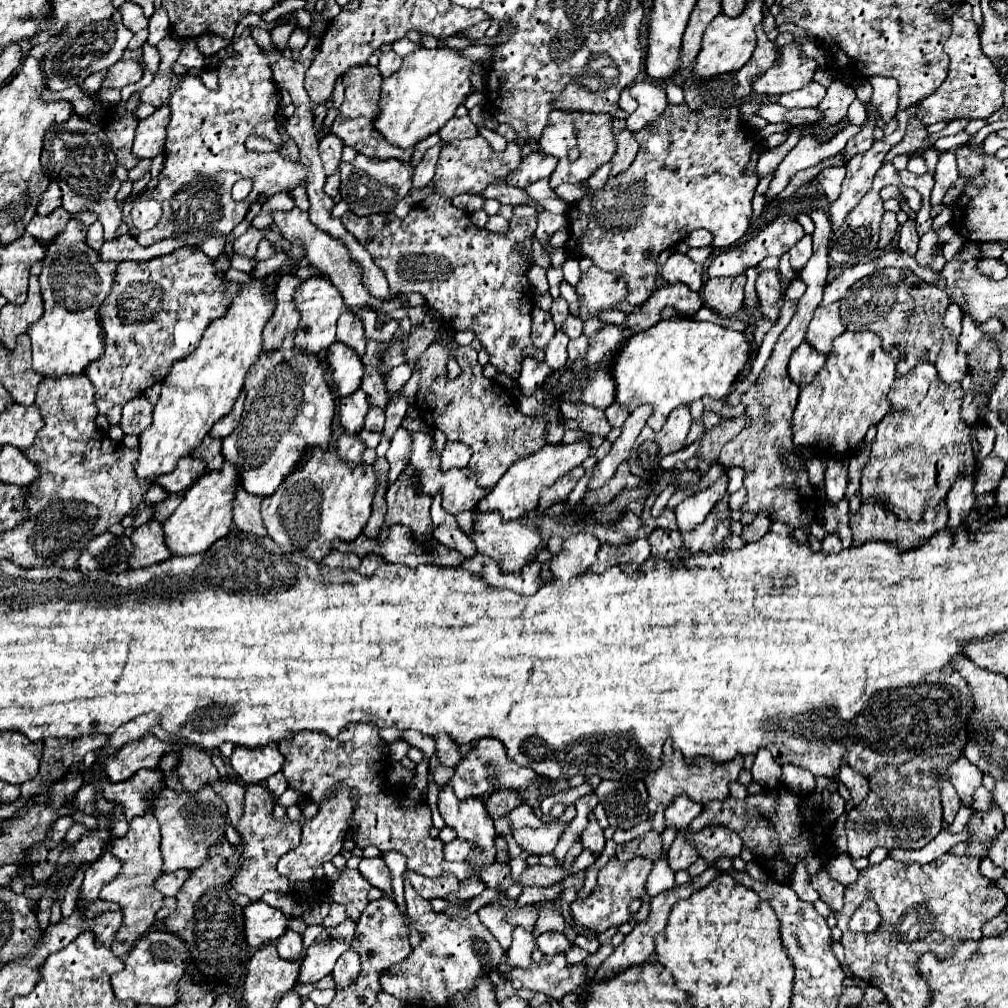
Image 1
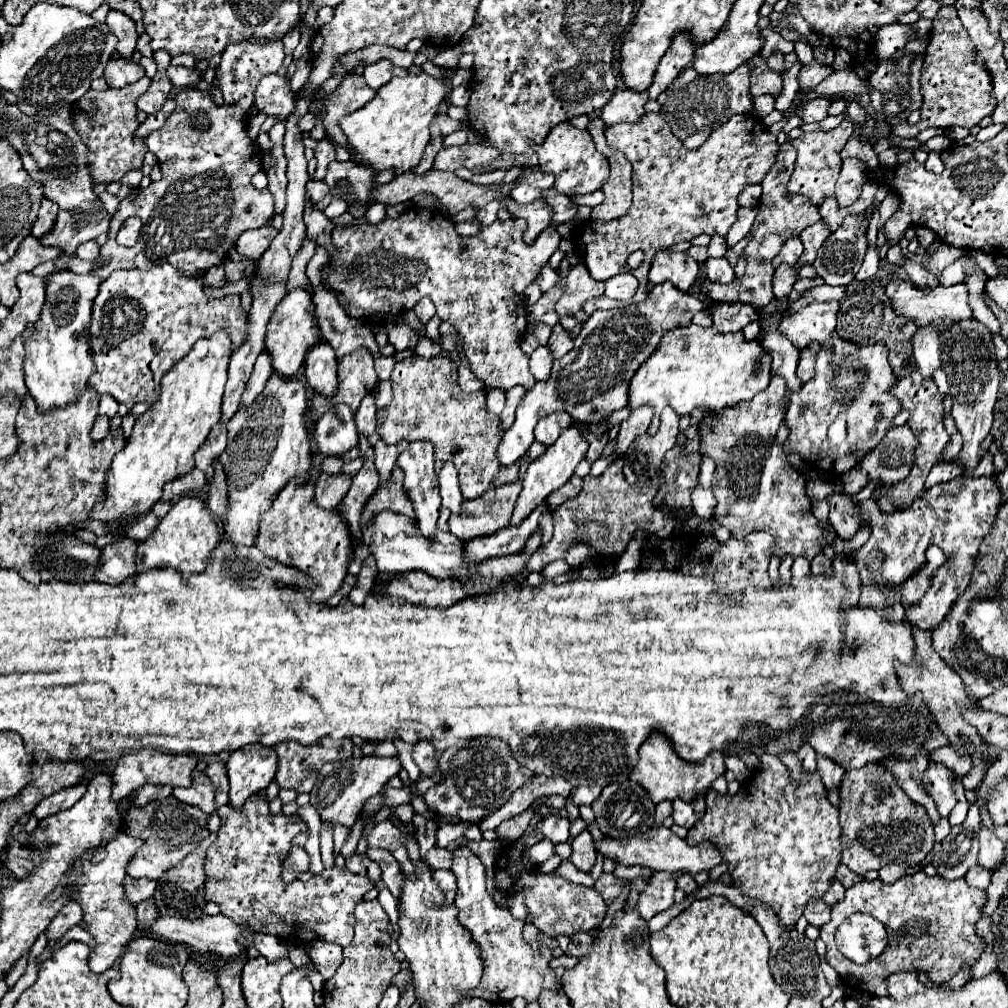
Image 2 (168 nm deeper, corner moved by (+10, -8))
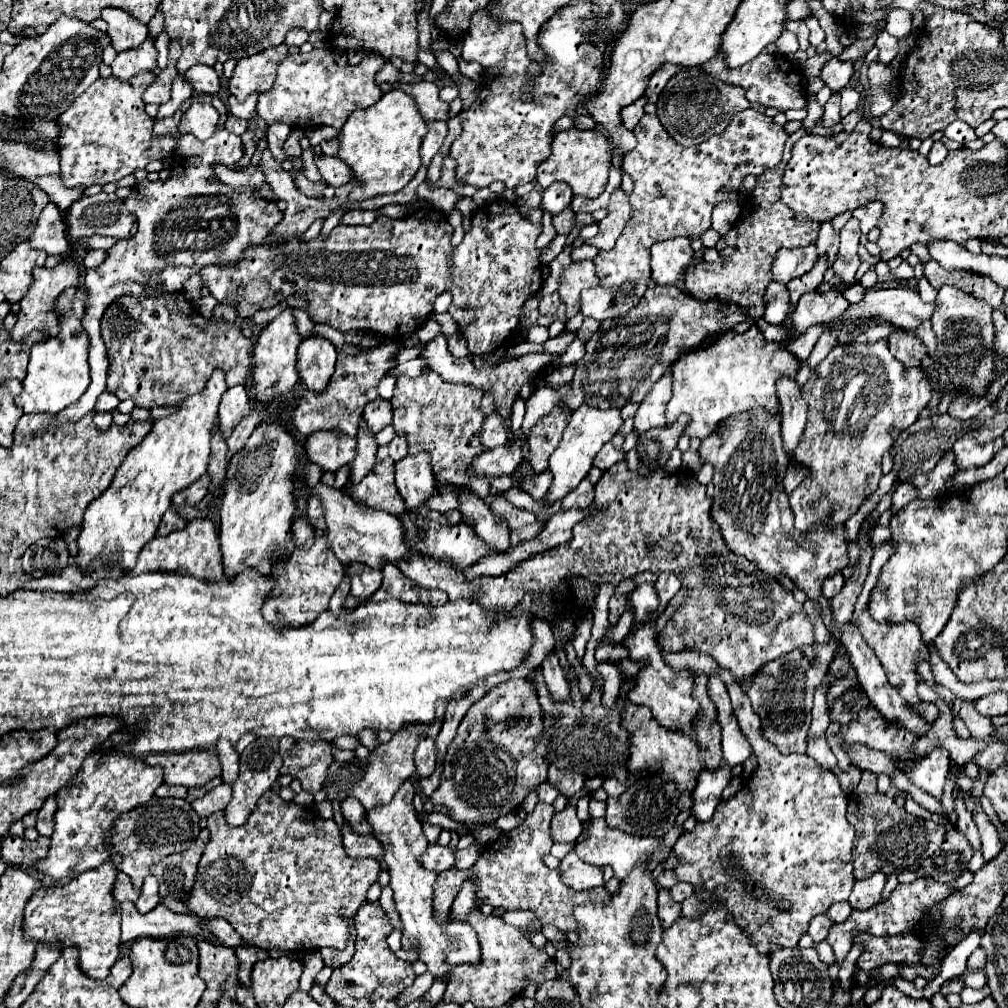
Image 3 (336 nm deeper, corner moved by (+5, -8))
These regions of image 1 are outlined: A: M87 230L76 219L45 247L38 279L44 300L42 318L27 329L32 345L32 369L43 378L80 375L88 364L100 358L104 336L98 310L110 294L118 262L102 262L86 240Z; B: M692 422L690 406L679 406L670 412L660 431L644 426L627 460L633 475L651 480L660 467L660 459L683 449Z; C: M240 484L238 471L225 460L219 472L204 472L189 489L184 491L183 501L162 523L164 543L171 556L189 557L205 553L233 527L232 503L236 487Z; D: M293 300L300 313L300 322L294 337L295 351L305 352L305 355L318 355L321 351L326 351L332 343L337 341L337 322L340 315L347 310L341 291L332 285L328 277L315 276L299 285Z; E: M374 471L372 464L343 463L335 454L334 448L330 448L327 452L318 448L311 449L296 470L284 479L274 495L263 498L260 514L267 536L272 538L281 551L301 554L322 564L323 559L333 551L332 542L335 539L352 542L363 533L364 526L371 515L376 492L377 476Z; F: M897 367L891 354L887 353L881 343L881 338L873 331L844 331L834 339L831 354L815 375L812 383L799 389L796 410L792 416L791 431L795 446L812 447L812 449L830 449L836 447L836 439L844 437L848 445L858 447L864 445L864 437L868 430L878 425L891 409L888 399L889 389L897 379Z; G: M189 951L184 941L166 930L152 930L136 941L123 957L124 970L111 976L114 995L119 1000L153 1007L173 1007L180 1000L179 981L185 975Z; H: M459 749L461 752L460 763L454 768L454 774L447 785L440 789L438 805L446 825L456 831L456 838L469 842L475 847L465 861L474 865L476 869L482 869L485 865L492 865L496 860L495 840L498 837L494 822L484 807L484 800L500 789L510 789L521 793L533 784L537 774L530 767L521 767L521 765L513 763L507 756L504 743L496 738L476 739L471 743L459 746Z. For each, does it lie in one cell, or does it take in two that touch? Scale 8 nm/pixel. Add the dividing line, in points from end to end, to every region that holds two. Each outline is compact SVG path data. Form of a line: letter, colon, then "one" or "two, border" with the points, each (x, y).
A: one
B: one
C: one
D: one
E: one
F: one
G: one
H: two, border (447, 785), (460, 799), (474, 797), (480, 798), (483, 801)

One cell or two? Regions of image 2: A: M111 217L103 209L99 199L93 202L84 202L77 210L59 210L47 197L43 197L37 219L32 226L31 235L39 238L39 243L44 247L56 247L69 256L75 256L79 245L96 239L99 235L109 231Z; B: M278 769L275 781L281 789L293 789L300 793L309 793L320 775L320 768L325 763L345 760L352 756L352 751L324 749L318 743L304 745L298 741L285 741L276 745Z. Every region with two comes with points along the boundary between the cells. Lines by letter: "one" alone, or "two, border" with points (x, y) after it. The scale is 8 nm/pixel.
A: two, border (58, 209), (50, 228), (42, 236), (38, 237)
B: one

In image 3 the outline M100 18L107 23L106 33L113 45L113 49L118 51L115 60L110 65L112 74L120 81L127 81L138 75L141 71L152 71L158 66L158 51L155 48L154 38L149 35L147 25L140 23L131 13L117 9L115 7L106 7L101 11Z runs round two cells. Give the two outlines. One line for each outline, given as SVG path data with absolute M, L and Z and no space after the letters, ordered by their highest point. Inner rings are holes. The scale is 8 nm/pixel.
M106 7L101 11L100 18L107 23L106 33L115 51L123 52L139 47L149 35L147 25L123 9Z
M150 35L144 38L139 47L118 52L115 60L110 65L112 74L120 81L127 81L138 75L141 71L152 71L158 63L158 51L155 48L154 38Z

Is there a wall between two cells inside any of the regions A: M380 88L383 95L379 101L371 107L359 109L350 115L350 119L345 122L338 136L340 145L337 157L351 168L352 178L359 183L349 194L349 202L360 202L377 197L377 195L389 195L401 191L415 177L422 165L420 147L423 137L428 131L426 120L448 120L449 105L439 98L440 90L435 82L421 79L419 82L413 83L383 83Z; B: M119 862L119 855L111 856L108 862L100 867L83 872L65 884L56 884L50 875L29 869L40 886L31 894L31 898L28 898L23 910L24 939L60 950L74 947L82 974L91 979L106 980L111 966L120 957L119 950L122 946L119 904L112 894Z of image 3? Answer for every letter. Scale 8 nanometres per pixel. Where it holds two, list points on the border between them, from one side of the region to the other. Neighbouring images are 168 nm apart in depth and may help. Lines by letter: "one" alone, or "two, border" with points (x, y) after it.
A: two, border (383, 92), (392, 89), (403, 90), (414, 100), (416, 109), (425, 120)
B: one

